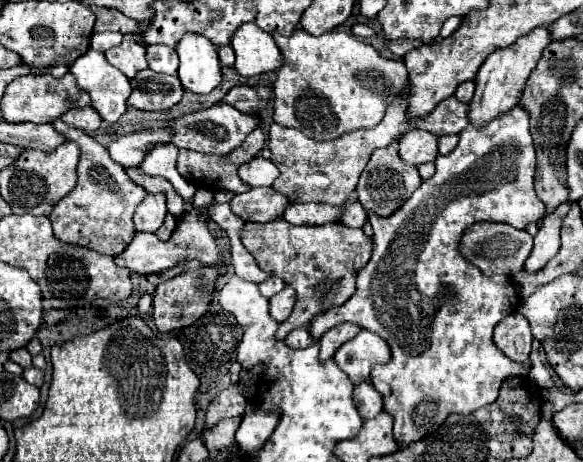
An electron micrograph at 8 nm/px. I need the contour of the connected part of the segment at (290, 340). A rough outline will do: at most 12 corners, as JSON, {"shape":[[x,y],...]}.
{"shape":[[307,328],[291,330],[285,338],[289,348],[307,348],[313,338]]}

